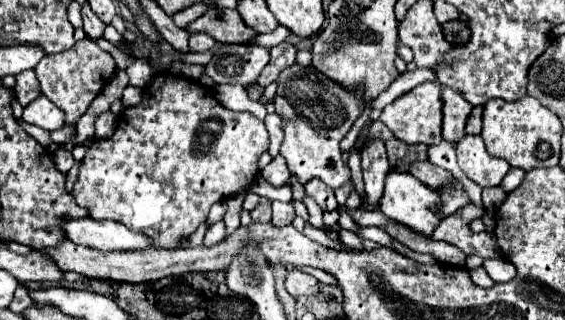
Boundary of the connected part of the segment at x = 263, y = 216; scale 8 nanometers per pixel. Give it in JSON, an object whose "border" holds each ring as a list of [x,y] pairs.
{"border":[[[260,203],[256,209],[250,211],[250,215],[252,215],[254,223],[270,223],[270,217],[272,217],[270,203]]]}

